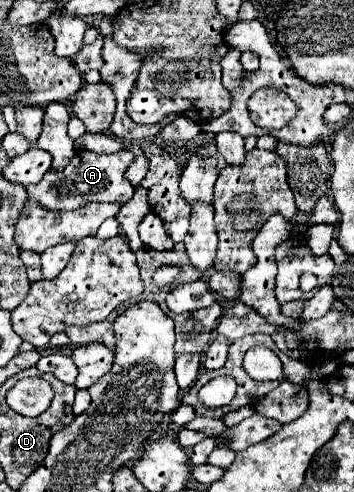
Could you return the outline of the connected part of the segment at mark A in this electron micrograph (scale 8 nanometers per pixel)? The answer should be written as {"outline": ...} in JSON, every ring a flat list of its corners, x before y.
{"outline":[[78,150,70,164,62,172,46,172,46,176,36,184,26,188,38,204,50,210,74,210,88,202,112,202,124,204,132,198,134,186,124,178,124,170,132,162,132,152,114,152,114,154,94,154,88,150]]}

